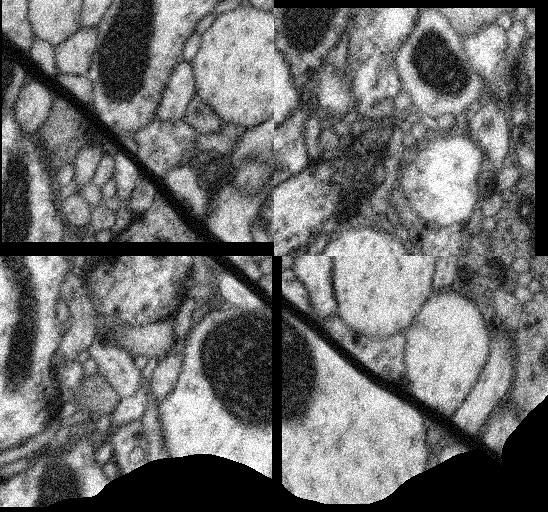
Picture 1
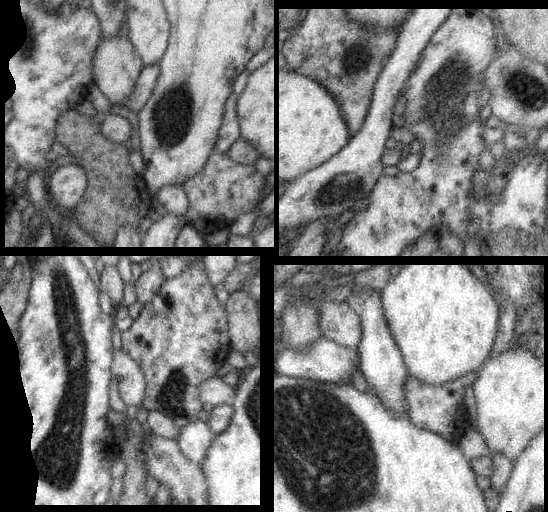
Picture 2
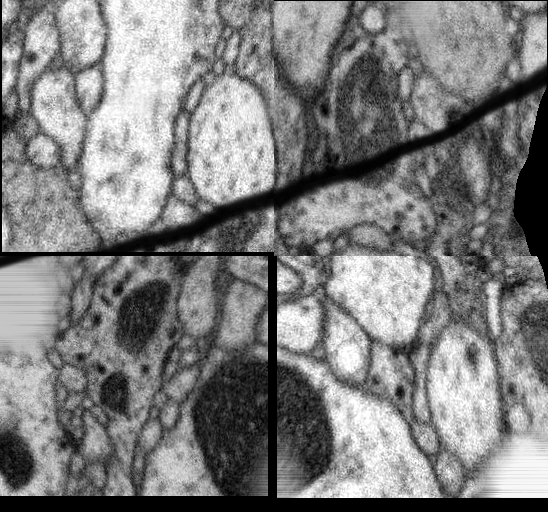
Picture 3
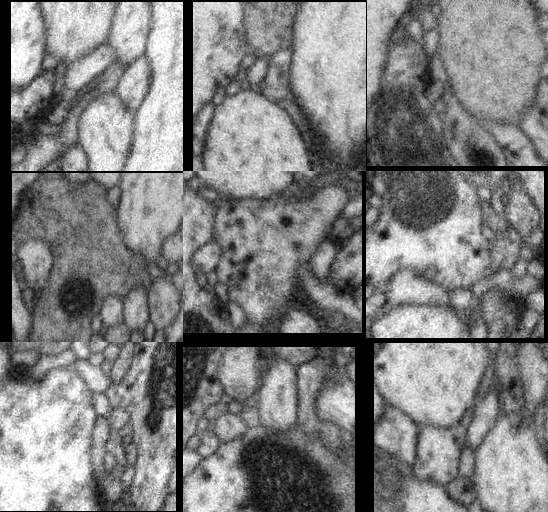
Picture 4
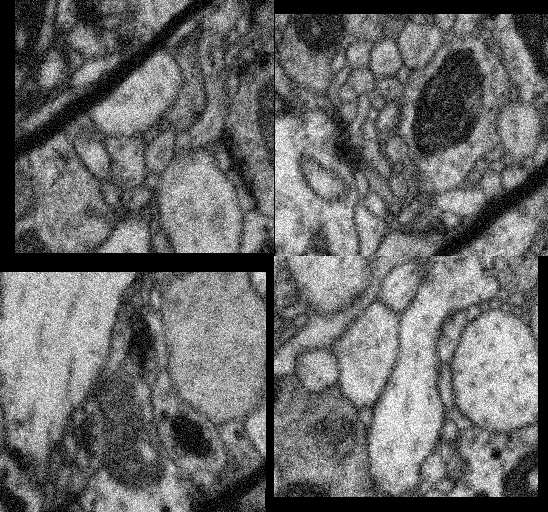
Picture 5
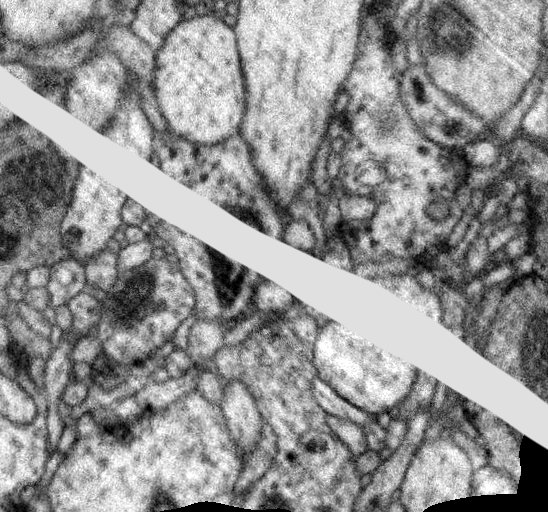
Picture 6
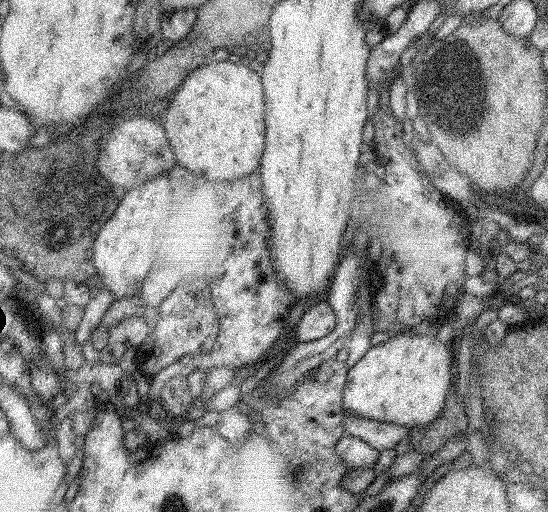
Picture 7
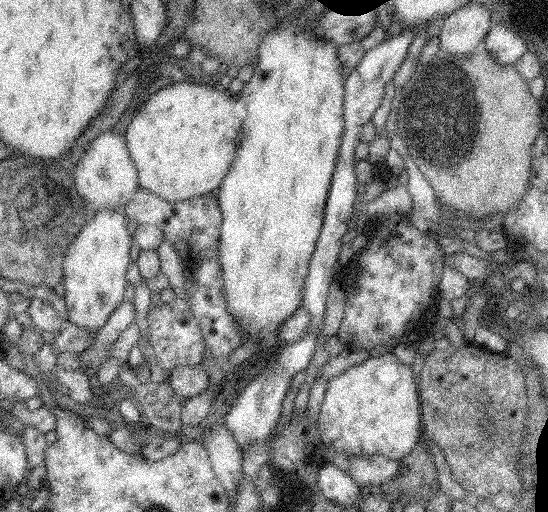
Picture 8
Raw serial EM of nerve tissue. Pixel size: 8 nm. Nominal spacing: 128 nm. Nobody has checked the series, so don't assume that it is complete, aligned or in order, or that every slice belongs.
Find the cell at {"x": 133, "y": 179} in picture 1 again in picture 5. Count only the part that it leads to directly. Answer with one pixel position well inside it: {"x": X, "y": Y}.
{"x": 384, "y": 61}

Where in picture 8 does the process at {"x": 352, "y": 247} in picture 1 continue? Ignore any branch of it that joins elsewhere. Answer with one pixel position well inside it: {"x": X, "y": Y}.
{"x": 373, "y": 409}

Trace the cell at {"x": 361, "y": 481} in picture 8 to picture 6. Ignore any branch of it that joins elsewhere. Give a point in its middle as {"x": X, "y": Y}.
{"x": 331, "y": 403}

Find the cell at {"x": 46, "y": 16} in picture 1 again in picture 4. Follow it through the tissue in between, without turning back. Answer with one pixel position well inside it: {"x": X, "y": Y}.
{"x": 105, "y": 131}

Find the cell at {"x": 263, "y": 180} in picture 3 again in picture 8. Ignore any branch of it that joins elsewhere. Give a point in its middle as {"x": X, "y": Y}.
{"x": 183, "y": 140}

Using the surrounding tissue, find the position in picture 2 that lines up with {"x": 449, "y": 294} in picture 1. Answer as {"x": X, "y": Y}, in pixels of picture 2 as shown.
{"x": 508, "y": 330}

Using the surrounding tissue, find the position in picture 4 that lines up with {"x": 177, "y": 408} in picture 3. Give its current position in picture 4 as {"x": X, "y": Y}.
{"x": 211, "y": 445}

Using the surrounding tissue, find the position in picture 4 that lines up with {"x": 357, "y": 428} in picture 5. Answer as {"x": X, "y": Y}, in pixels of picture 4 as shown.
{"x": 109, "y": 216}

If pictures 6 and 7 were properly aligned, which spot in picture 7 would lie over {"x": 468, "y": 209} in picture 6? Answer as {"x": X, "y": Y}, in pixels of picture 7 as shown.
{"x": 473, "y": 260}

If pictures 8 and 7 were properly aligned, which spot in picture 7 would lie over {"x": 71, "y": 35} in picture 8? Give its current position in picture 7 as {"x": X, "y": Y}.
{"x": 93, "y": 28}

